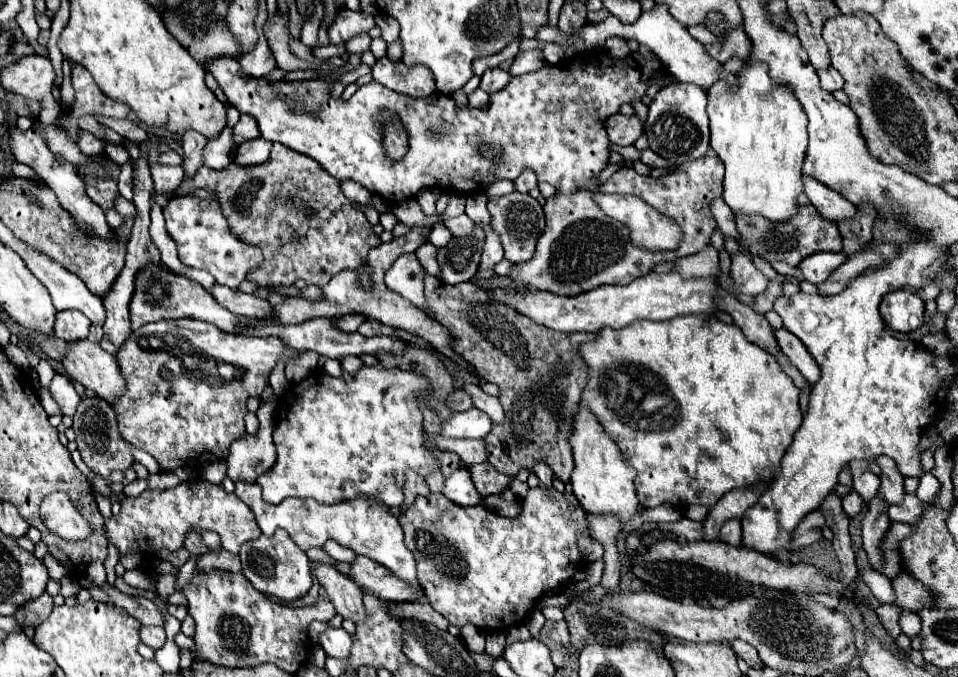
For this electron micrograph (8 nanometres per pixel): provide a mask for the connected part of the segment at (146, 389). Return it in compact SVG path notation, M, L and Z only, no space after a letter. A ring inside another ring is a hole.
M177 318L145 324L139 330L131 332L131 336L123 342L115 356L121 374L127 380L127 392L113 406L119 420L121 436L133 446L151 454L163 470L189 466L195 464L195 460L225 460L231 442L245 432L243 418L247 414L247 398L261 396L261 390L265 388L277 360L283 358L285 362L289 362L295 356L297 352L289 350L275 336L235 336L201 320Z

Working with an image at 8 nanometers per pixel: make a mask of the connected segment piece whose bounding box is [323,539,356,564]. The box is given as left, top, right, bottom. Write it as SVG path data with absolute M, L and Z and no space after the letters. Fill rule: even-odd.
M329 539L324 544L323 548L325 552L335 561L341 561L350 564L356 557L356 553L353 550L342 547L338 542L335 542L335 540Z

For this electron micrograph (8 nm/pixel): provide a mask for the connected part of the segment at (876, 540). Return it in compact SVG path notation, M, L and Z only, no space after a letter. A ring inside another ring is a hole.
M877 494L875 498L871 498L871 502L867 502L869 510L863 518L863 548L869 556L869 562L873 568L881 568L881 538L885 536L887 528L889 528L889 516L887 516L887 508L889 504Z

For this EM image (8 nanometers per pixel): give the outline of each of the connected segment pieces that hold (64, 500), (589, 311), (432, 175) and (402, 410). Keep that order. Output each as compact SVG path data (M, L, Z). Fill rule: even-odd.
M53 492L45 496L39 512L43 524L63 540L81 542L93 534L91 524L79 514L79 510L73 506L71 498L65 492Z
M677 272L669 274L647 274L645 278L637 278L627 286L597 286L597 290L589 290L585 294L577 294L571 298L557 296L545 290L517 292L517 290L491 290L491 296L517 310L519 314L539 322L541 326L549 326L557 332L599 332L603 328L625 328L635 320L669 320L673 316L683 314L713 314L717 312L713 304L715 280L711 278L681 278Z
M587 50L583 54L573 56L565 64L559 64L559 66L545 64L537 72L513 76L511 82L501 92L489 94L489 104L483 108L471 108L471 106L457 108L453 98L441 92L433 92L427 98L409 98L385 88L375 80L365 86L359 86L349 100L343 100L343 98L333 100L329 84L321 80L271 82L265 76L255 78L243 72L237 58L229 58L229 56L213 58L205 62L205 66L207 66L207 72L213 74L213 78L217 80L219 88L223 88L229 104L233 104L241 114L255 116L261 136L265 140L279 142L299 154L313 158L315 162L319 162L319 166L325 172L329 172L339 182L355 180L361 186L365 186L371 194L383 196L389 204L409 200L419 190L435 188L435 186L443 188L449 194L469 194L497 180L513 182L521 172L533 170L539 182L549 182L561 194L571 194L581 190L591 192L593 200L601 206L601 210L611 218L617 218L619 222L623 222L631 230L633 244L641 248L673 250L681 242L681 228L669 218L665 218L663 214L657 214L653 206L649 206L647 202L641 202L637 196L599 192L598 176L608 165L611 154L607 132L605 132L605 120L617 114L621 104L641 100L645 96L645 90L651 84L659 84L663 88L675 82L675 78L665 72L661 72L659 78L653 76L649 80L641 80L639 64L631 56L611 58L605 50ZM391 116L399 116L399 122L403 124L409 138L409 150L397 162L387 156L383 146L383 128Z
M381 362L373 364L373 366L361 366L357 372L349 374L349 372L343 372L343 378L331 378L329 374L321 372L321 374L315 374L315 376L309 376L297 384L293 384L293 390L291 390L291 398L287 396L283 397L285 400L279 400L279 416L277 416L277 426L273 430L273 442L275 442L275 448L277 448L277 462L273 464L273 468L269 472L265 472L263 476L257 478L259 486L263 488L263 498L271 504L279 504L283 502L285 498L313 498L317 502L323 502L323 504L337 504L341 500L347 500L347 498L353 498L357 494L367 494L375 500L383 500L387 506L401 506L403 504L403 486L405 486L405 472L407 470L413 470L417 472L419 476L429 476L433 474L435 470L439 470L439 460L437 456L425 446L425 440L423 440L423 414L419 414L419 404L417 404L417 398L425 398L425 394L431 394L429 392L431 386L429 386L429 380L421 374L415 374L415 372L405 372L405 370L399 370L399 368L385 368Z

